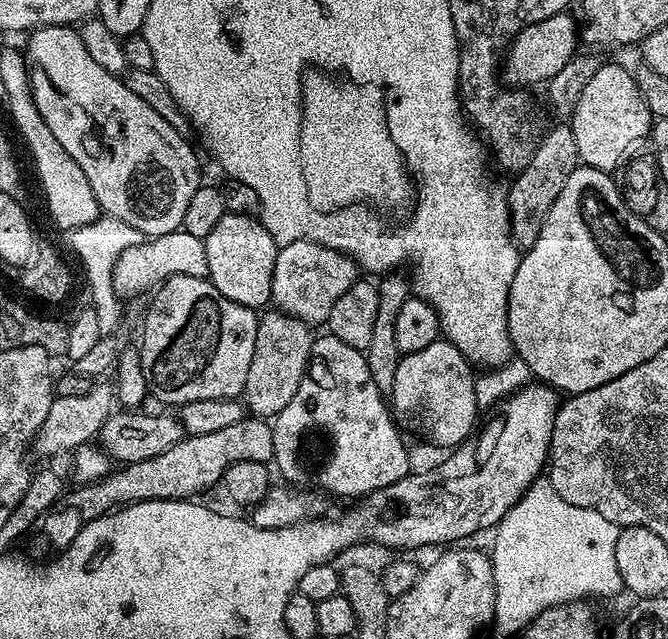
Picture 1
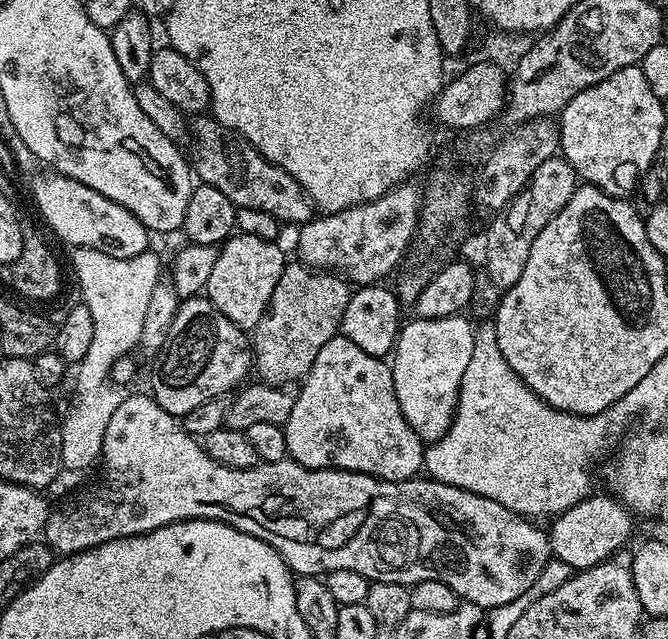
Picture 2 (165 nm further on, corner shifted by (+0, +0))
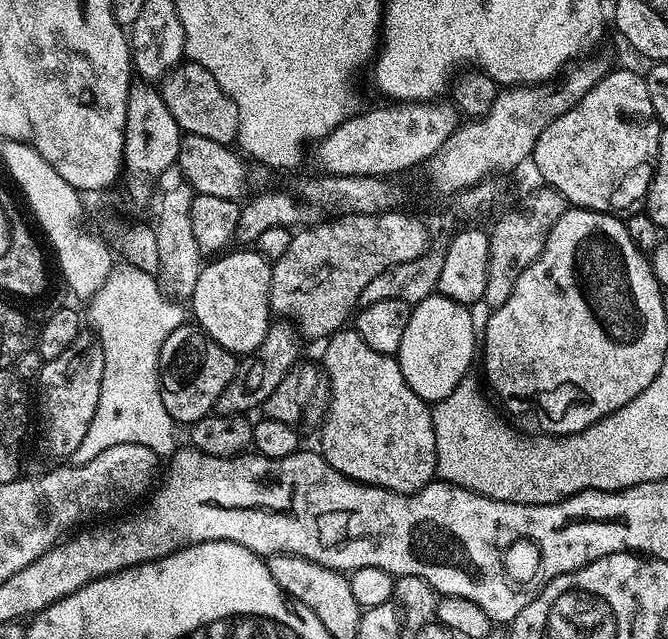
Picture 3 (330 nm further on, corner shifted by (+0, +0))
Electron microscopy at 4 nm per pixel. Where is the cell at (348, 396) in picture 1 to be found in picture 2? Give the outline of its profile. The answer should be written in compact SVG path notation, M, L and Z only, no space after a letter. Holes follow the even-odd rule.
M342 334L330 338L326 346L318 350L314 366L310 366L296 392L294 410L290 410L290 418L282 427L288 456L307 468L341 468L377 476L379 480L411 480L424 467L426 444L418 438L410 422L406 422L398 406L391 367L381 357L366 354L366 350L354 346L354 342Z

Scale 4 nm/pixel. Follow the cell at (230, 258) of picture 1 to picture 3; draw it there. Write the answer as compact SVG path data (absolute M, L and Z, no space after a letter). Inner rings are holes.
M255 250L225 251L201 267L198 286L190 298L190 316L200 329L218 346L233 354L247 354L266 338L266 330L274 313L270 305L272 264Z

